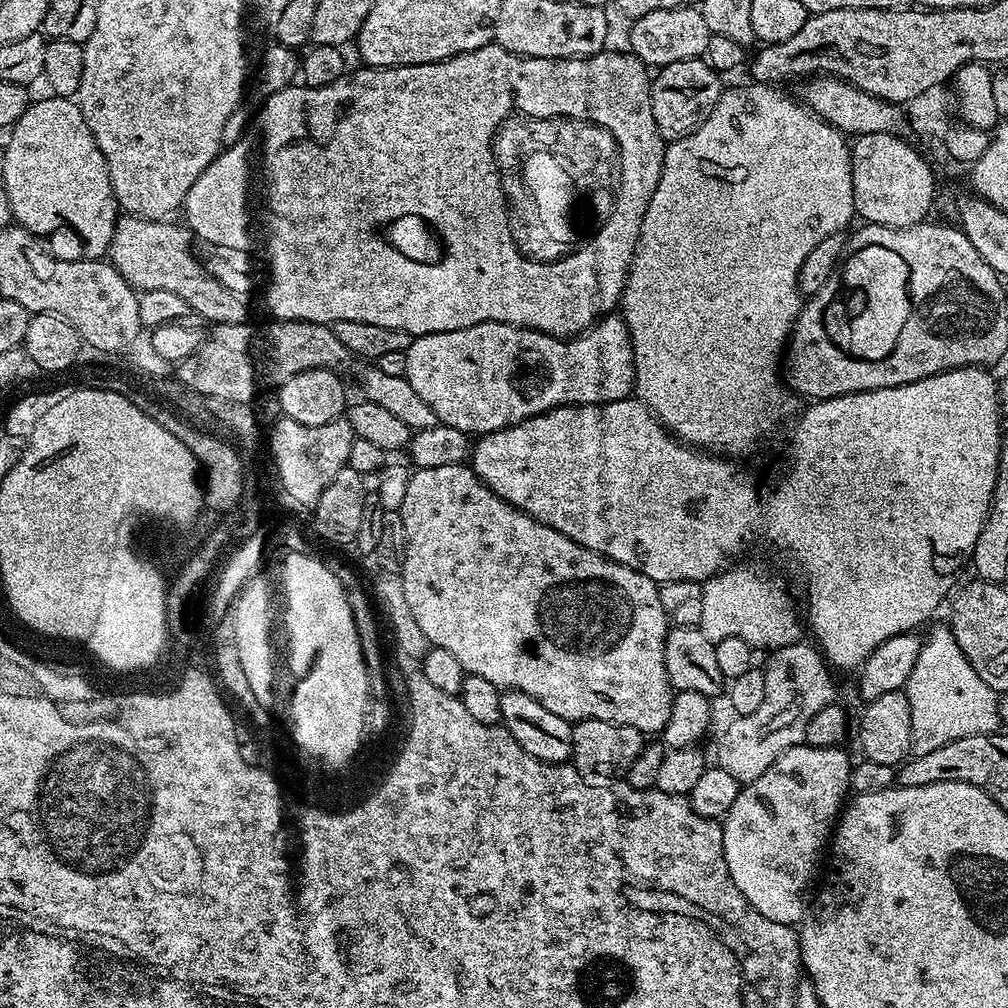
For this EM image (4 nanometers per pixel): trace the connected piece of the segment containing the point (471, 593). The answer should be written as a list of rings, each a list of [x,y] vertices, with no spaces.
[[[464,464],[454,466],[434,466],[433,468],[416,468],[409,478],[406,498],[402,498],[400,517],[404,527],[404,567],[402,583],[406,594],[406,603],[410,605],[410,614],[418,622],[422,634],[426,634],[429,645],[454,654],[458,662],[462,662],[465,673],[469,676],[486,678],[496,688],[521,692],[546,706],[550,714],[558,714],[558,718],[575,722],[577,720],[601,720],[611,724],[634,726],[645,734],[663,733],[666,722],[672,713],[674,689],[666,674],[666,638],[669,622],[666,610],[662,610],[662,598],[656,581],[646,578],[633,568],[622,566],[613,560],[599,556],[597,552],[578,546],[566,534],[558,534],[550,526],[530,518],[510,506],[498,494],[494,494],[483,484],[471,467]]]

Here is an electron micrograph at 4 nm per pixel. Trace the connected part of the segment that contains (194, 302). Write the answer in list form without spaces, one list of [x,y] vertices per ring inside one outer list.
[[[121,215],[116,222],[114,238],[108,247],[107,259],[122,274],[122,278],[137,293],[146,290],[170,290],[186,302],[193,313],[213,324],[247,324],[247,299],[234,290],[227,289],[208,272],[201,257],[188,249],[194,237],[187,227],[168,224],[167,219],[139,220],[137,216]]]

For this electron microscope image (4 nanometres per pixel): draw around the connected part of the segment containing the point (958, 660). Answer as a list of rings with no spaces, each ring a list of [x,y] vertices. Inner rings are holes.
[[[951,627],[927,629],[928,637],[923,637],[922,643],[916,650],[914,670],[910,670],[908,683],[902,691],[908,695],[910,710],[912,711],[912,756],[930,754],[930,750],[938,750],[938,746],[946,746],[946,742],[954,742],[958,738],[970,738],[974,734],[992,734],[1001,727],[1000,705],[998,693],[970,666],[966,654],[962,654],[962,648],[954,638]]]

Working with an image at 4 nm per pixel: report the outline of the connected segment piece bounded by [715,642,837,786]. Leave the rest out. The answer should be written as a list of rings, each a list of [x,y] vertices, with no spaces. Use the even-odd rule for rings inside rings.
[[[804,643],[782,646],[769,655],[772,657],[768,664],[763,665],[766,694],[762,706],[758,706],[754,714],[732,718],[716,744],[715,763],[742,786],[762,778],[783,752],[803,745],[806,722],[810,722],[822,706],[837,699],[836,684],[832,681],[833,669],[811,643]]]

